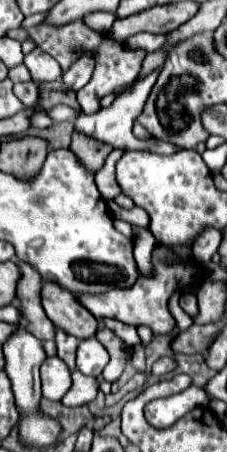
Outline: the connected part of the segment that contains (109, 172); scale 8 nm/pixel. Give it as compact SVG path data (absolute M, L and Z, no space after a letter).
M111 151L105 165L95 175L95 185L97 185L97 189L105 201L115 201L115 197L121 193L115 179L115 166L121 155L123 155L123 151Z

